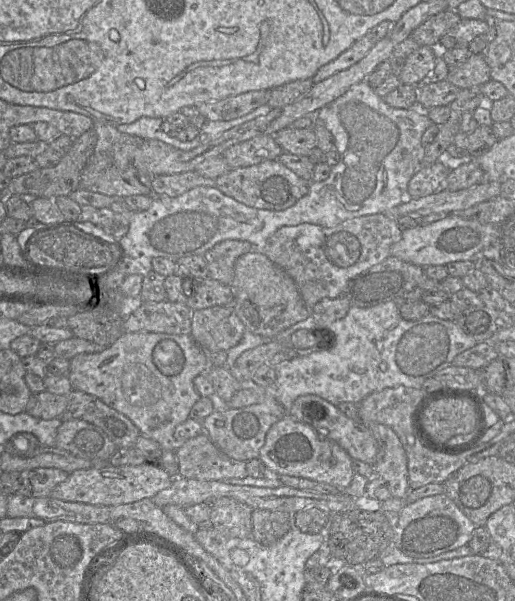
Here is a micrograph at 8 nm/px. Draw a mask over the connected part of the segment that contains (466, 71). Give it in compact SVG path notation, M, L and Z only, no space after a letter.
M471 54L464 63L450 69L447 80L459 89L481 87L491 80L491 70L483 54Z

